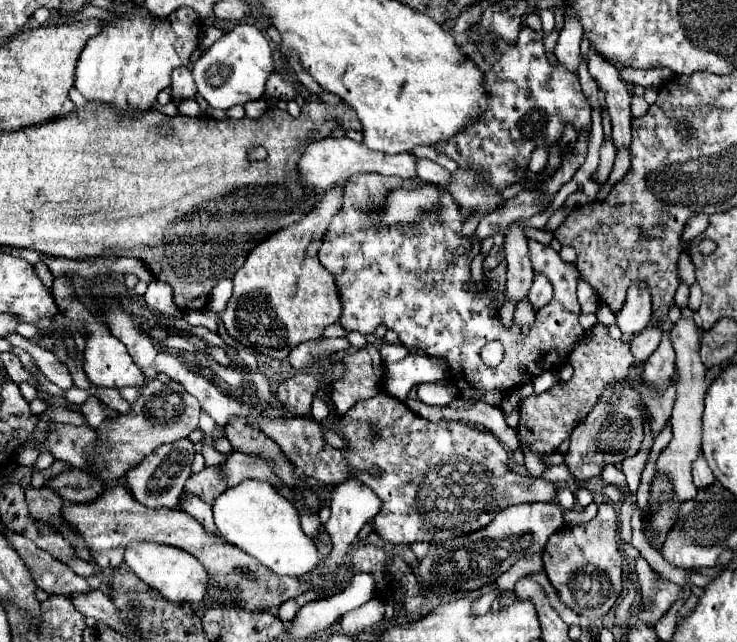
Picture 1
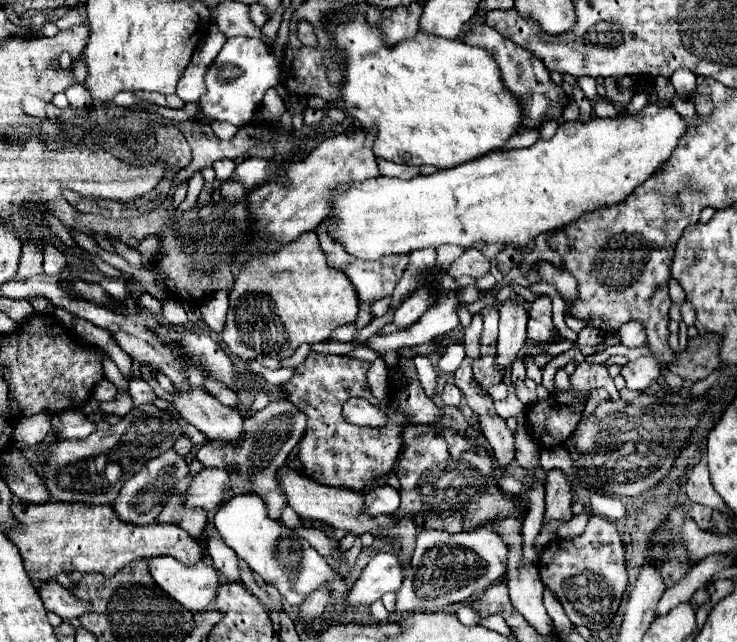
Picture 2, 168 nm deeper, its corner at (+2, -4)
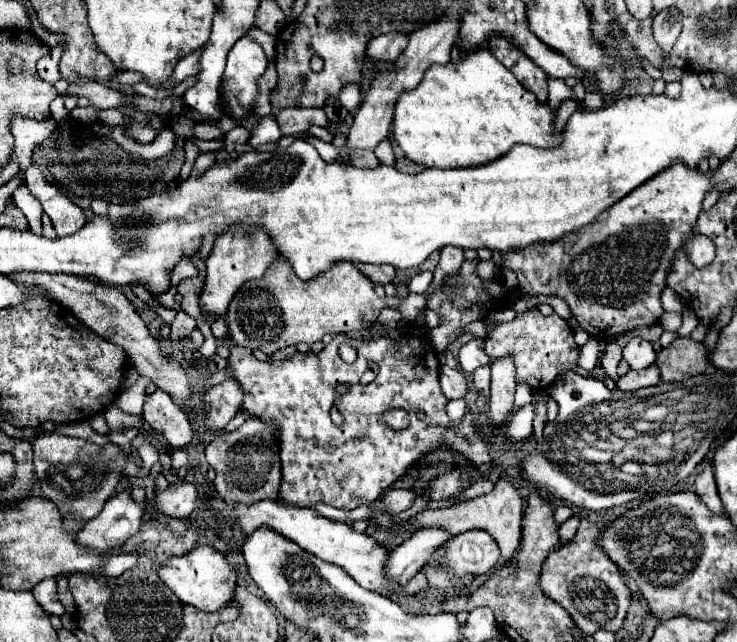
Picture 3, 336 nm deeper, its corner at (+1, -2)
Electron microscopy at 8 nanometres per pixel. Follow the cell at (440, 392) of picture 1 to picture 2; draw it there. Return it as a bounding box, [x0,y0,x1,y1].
[440,384,462,406]

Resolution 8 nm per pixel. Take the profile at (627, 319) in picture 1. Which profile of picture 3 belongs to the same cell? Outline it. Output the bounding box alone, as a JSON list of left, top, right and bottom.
[623,338,655,370]

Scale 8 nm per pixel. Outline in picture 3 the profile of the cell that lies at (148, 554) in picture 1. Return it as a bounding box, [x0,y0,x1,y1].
[159,544,237,612]

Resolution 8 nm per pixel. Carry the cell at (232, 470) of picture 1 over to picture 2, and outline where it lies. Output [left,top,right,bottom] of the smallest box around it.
[182,468,230,510]

